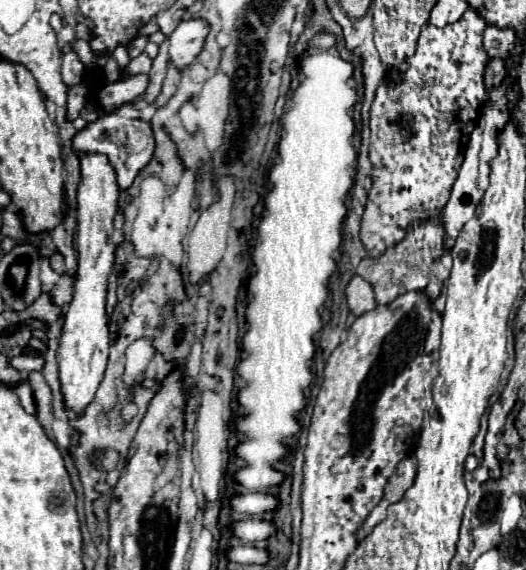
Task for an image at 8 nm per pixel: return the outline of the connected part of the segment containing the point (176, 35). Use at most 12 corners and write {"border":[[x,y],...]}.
{"border":[[203,19],[181,21],[169,37],[171,63],[195,61],[207,35]]}

